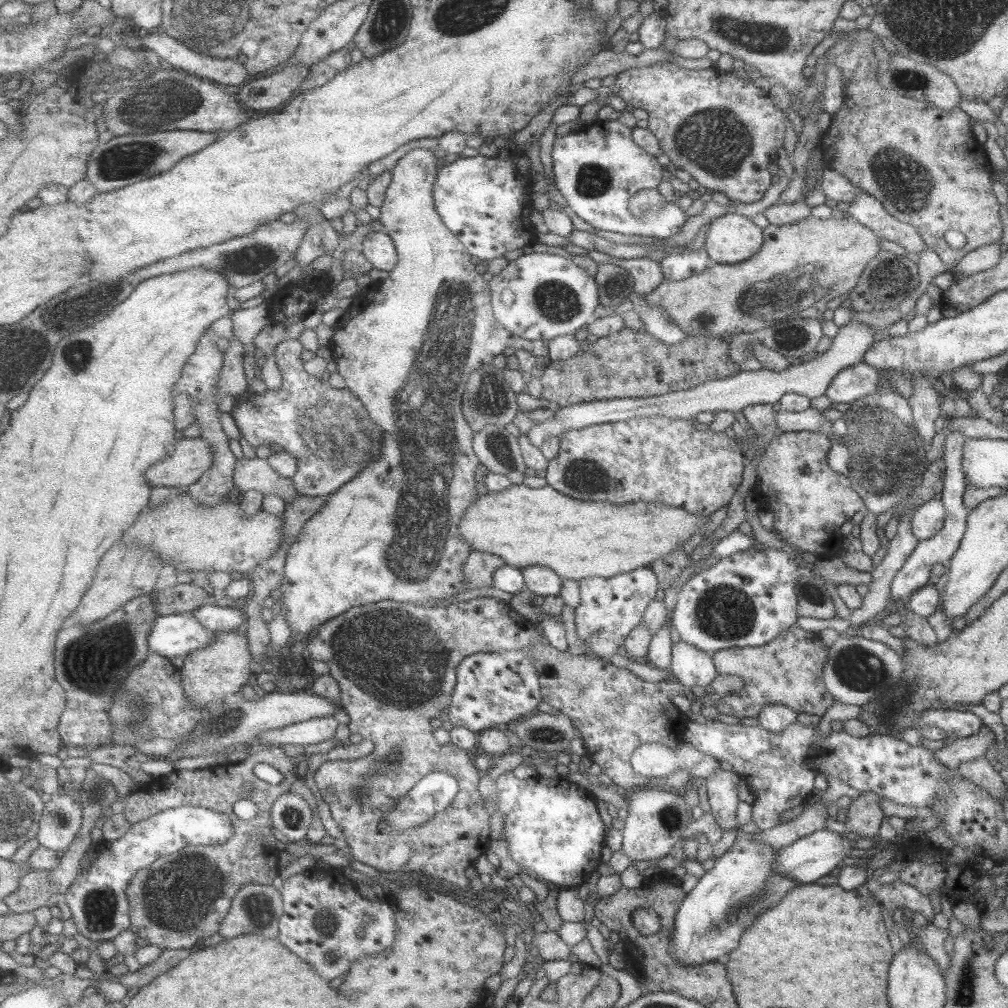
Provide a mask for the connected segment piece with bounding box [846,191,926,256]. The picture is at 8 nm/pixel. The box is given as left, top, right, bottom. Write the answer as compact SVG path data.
M861 191L852 200L846 215L856 218L860 224L874 230L879 237L900 244L906 251L915 252L920 256L922 249L926 247L922 235L916 231L916 227L888 214L882 203L868 192Z

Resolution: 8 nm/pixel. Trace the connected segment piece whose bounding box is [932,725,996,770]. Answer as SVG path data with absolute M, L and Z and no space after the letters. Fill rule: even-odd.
M986 725L975 735L955 738L952 744L944 745L932 753L936 755L936 759L940 760L940 763L950 769L957 770L960 762L968 762L968 760L974 760L978 756L984 757L994 740L996 740L996 735Z

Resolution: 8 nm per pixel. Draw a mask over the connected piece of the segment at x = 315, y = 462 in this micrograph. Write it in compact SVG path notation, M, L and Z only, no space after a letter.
M302 340L282 342L276 352L284 381L281 390L244 398L235 405L234 418L254 448L278 443L298 459L299 471L293 479L301 495L332 496L382 458L385 431L373 422L366 403L352 390L338 390L306 370L305 350Z

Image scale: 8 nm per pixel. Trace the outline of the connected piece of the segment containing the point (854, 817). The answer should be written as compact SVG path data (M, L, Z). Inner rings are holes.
M862 792L852 800L847 817L845 818L846 832L855 840L871 838L881 830L884 812L882 812L882 798L874 792Z

